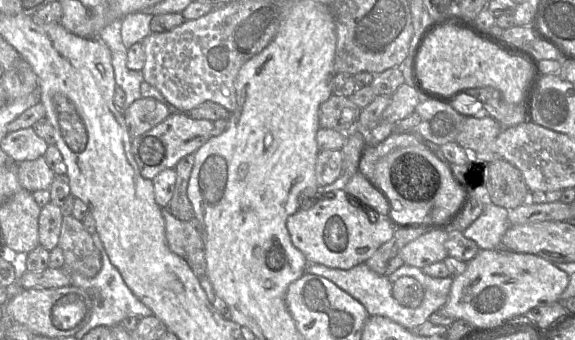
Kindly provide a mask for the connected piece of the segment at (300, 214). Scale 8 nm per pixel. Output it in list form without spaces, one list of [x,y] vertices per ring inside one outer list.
[[[345,190],[331,193],[320,197],[312,207],[308,206],[308,202],[300,200],[300,209],[287,218],[286,227],[293,245],[303,253],[308,263],[348,270],[365,263],[381,245],[393,237],[395,229],[389,216],[379,213],[377,221],[371,222],[358,202],[348,201]]]

